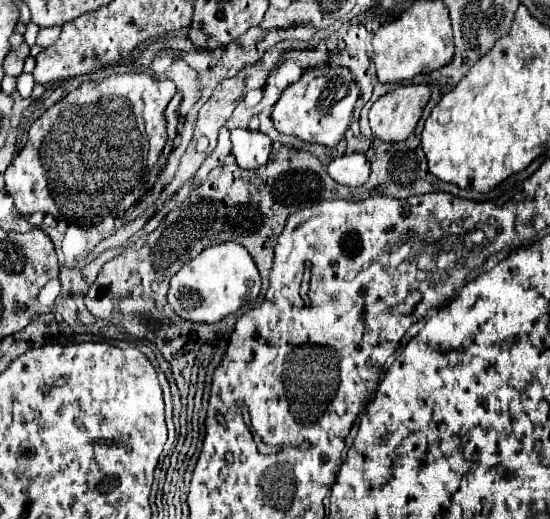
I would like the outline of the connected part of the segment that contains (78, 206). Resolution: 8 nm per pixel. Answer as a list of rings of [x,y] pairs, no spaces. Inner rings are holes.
[[[117,74],[117,76],[109,76],[103,80],[85,80],[79,84],[79,88],[67,92],[57,104],[53,104],[41,118],[37,118],[29,130],[29,140],[27,144],[19,150],[19,154],[15,156],[15,160],[11,162],[11,166],[5,172],[5,190],[7,194],[13,198],[15,202],[15,210],[21,216],[31,216],[35,212],[43,212],[43,214],[51,214],[55,220],[73,224],[73,226],[81,226],[81,228],[89,228],[95,226],[99,222],[103,222],[103,218],[111,216],[111,218],[119,218],[123,216],[131,206],[135,206],[145,194],[147,194],[147,180],[151,176],[151,170],[157,166],[159,156],[167,144],[167,120],[165,120],[165,108],[171,102],[171,98],[175,96],[175,84],[171,80],[155,80],[147,74]]]

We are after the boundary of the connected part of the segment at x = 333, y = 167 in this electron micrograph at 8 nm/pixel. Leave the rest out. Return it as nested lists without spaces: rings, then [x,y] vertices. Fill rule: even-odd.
[[[353,152],[353,154],[345,154],[335,158],[329,166],[327,166],[329,176],[343,184],[343,186],[363,186],[369,178],[369,162],[365,158],[365,154],[361,152]]]

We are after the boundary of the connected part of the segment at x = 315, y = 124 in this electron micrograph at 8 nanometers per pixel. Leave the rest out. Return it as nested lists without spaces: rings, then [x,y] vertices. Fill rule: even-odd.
[[[317,66],[305,70],[301,80],[287,86],[273,106],[273,126],[277,132],[287,136],[297,136],[307,144],[319,144],[325,148],[335,148],[343,138],[351,122],[351,112],[359,88],[351,78],[351,72],[343,66]]]

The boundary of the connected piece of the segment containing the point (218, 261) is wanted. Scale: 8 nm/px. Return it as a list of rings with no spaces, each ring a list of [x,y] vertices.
[[[225,242],[203,250],[171,278],[167,302],[175,314],[187,322],[213,324],[229,314],[235,314],[247,302],[257,300],[259,290],[261,278],[251,254],[235,242]]]

